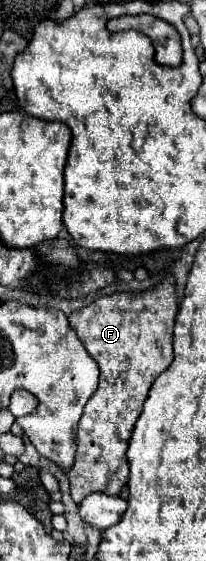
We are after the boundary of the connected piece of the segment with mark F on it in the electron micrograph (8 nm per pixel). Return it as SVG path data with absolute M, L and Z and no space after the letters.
M167 277L161 285L153 287L145 293L115 293L107 295L107 299L97 299L95 303L75 311L69 315L69 325L85 345L87 353L99 365L99 387L93 397L87 401L83 417L79 421L77 431L77 453L75 463L69 471L71 481L71 497L75 503L81 503L89 493L99 491L106 495L116 496L121 493L123 485L127 485L127 437L135 427L135 417L139 417L139 409L147 399L147 393L153 381L171 365L173 361L173 325L177 315L177 301L175 301L175 285L173 277Z

